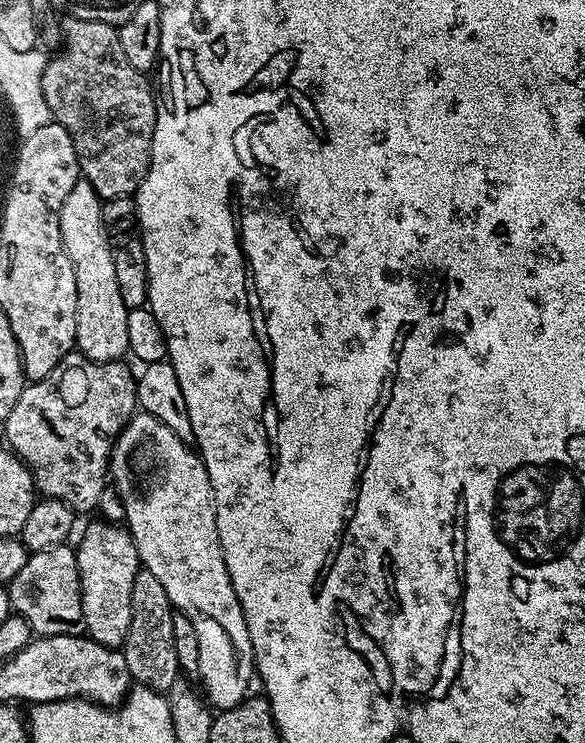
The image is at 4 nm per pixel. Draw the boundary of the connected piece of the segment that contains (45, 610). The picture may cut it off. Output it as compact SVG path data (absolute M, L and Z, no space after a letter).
M57 545L31 553L27 564L9 581L6 591L9 607L15 613L17 611L39 637L63 635L67 631L66 626L78 624L83 619L80 575L75 549L71 545Z

